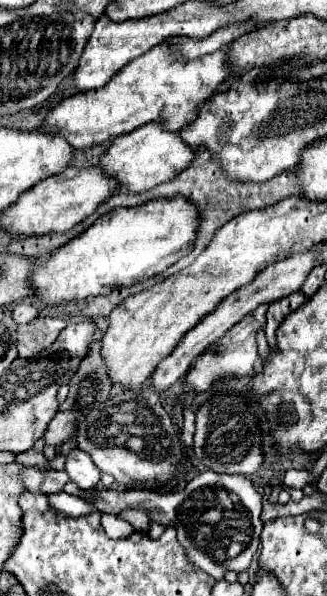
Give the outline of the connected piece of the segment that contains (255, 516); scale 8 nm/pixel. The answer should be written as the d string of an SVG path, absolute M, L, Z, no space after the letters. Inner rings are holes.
M202 471L194 475L184 489L158 493L148 489L98 489L94 505L102 513L118 515L124 509L144 509L160 525L172 525L178 531L178 543L184 547L188 561L214 577L224 579L226 571L246 571L258 549L262 533L262 495L244 475L222 475Z

